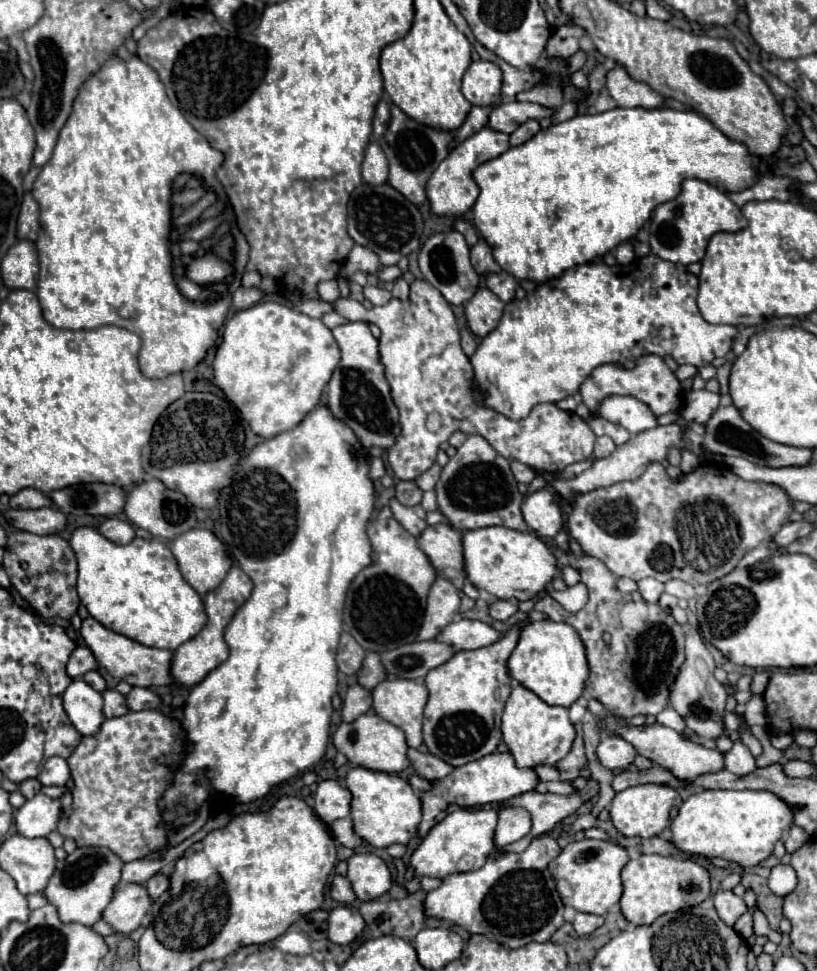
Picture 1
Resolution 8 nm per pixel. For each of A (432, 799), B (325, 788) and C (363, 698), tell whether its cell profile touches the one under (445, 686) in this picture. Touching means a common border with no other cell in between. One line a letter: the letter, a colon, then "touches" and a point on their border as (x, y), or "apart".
A: touches (475, 759)
B: apart
C: apart

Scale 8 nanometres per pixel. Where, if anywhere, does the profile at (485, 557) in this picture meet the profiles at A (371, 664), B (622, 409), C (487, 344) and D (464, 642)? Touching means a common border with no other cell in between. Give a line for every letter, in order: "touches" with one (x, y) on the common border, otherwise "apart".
A: apart
B: apart
C: apart
D: apart

